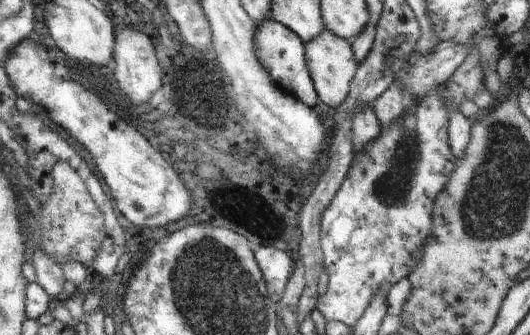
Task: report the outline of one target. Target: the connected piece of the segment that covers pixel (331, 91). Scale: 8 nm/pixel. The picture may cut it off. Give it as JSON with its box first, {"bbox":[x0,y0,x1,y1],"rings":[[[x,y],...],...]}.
{"bbox":[304,29,359,109],"rings":[[[325,29],[314,40],[305,42],[304,48],[307,67],[319,99],[335,109],[346,100],[359,64],[351,45],[345,38]]]}

